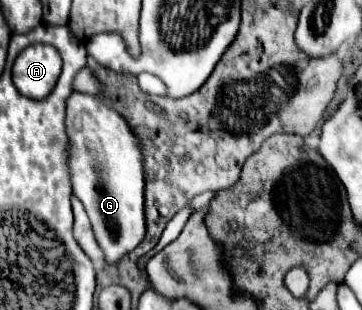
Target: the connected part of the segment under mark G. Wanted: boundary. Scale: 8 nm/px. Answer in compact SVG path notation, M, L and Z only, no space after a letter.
M71 93L67 99L67 135L71 141L71 183L73 193L85 205L91 219L95 239L105 253L107 265L117 265L127 253L131 253L145 239L145 159L141 153L139 139L127 125L127 121L107 107L101 99L97 101L87 93Z

